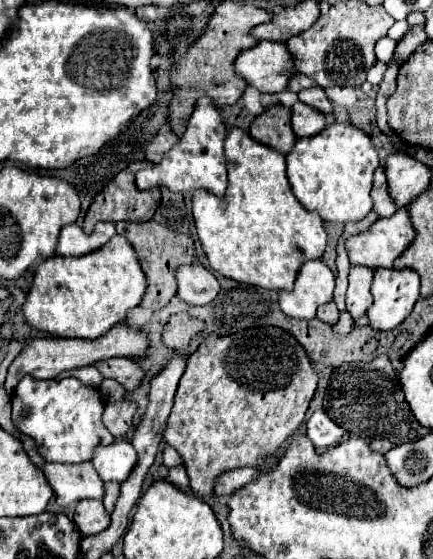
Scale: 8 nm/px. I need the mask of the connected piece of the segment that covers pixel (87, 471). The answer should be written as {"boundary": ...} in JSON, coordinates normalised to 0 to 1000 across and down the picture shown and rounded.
{"boundary":[[[48,776],[48,787],[53,787],[53,798],[58,798],[58,809],[67,812],[72,823],[81,823],[81,834],[90,834],[109,855],[109,862],[118,866],[122,880],[127,880],[127,891],[132,891],[132,902],[136,905],[159,905],[173,898],[173,887],[206,887],[206,891],[238,891],[242,880],[238,880],[238,859],[229,855],[224,841],[215,837],[210,826],[196,826],[196,830],[127,830],[127,826],[99,826],[99,819],[85,812],[85,801],[76,798],[76,787],[67,784],[53,784]]]}

